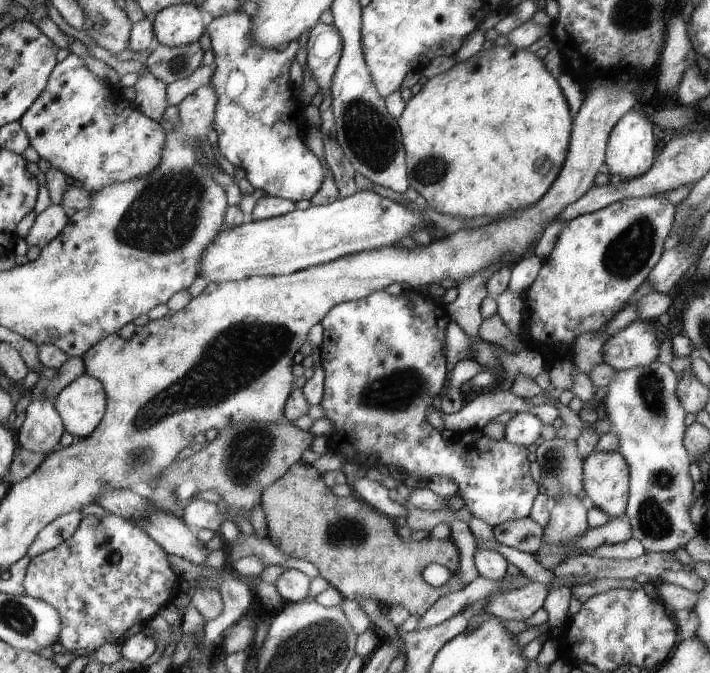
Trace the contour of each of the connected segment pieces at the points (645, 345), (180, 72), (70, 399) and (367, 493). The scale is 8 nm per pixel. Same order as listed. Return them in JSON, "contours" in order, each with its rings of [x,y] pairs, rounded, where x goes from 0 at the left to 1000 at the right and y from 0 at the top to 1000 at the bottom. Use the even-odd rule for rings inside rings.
{"contours":[[[[897,475],[854,502],[848,535],[866,551],[907,545],[924,536],[927,514],[924,493],[910,478]]],[[[280,61],[251,70],[225,65],[203,92],[207,104],[238,126],[270,111],[285,98],[287,80]]],[[[123,554],[101,565],[77,593],[99,645],[123,651],[151,617],[151,585],[145,568]]],[[[511,709],[504,710],[499,719],[494,721],[497,734],[508,741],[517,744],[525,755],[534,758],[542,767],[552,767],[552,771],[558,771],[563,767],[570,768],[575,762],[575,755],[555,746],[548,738],[548,728],[527,713]]]]}

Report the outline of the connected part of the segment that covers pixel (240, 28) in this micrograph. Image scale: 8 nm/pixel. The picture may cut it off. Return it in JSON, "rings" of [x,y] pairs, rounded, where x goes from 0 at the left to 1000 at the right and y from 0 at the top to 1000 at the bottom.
{"rings":[[[324,18],[301,27],[293,40],[299,58],[299,74],[303,89],[299,97],[301,111],[296,116],[296,128],[304,134],[308,153],[304,155],[301,193],[307,198],[307,221],[313,230],[348,266],[361,281],[375,288],[396,293],[415,302],[439,297],[454,278],[456,247],[428,214],[428,196],[420,178],[428,178],[428,166],[414,143],[408,128],[408,98],[424,71],[418,59],[411,59],[403,74],[375,74],[361,68],[355,59],[355,30],[349,21]]]}

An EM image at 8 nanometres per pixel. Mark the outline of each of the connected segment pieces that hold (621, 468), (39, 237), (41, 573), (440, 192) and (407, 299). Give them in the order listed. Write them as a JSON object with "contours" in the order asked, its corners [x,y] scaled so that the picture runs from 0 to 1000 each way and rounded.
{"contours":[[[[835,670],[821,686],[820,713],[823,737],[831,752],[839,752],[856,767],[873,768],[882,764],[883,747],[887,741],[889,707],[887,691],[873,672]]],[[[73,302],[62,315],[54,318],[48,334],[34,351],[37,363],[62,368],[87,345],[96,327],[93,312],[85,303]]],[[[125,764],[113,773],[110,786],[96,802],[42,832],[34,859],[34,884],[59,892],[82,906],[87,921],[82,964],[130,973],[146,957],[165,955],[183,930],[211,923],[231,897],[255,880],[256,859],[242,847],[237,825],[197,779],[163,764]]],[[[721,67],[694,70],[689,74],[676,74],[656,92],[644,94],[624,110],[606,116],[586,143],[577,146],[566,171],[559,177],[568,204],[568,217],[575,250],[577,281],[583,281],[600,296],[603,308],[623,318],[668,324],[672,321],[704,321],[730,311],[741,311],[759,300],[776,281],[777,273],[787,264],[789,256],[799,239],[800,208],[803,205],[803,184],[806,184],[806,163],[800,156],[797,140],[787,125],[786,116],[775,108],[769,92],[755,83],[752,77],[730,73]]],[[[585,428],[569,431],[561,438],[537,429],[535,432],[524,434],[524,438],[515,440],[513,444],[487,447],[469,456],[462,464],[462,468],[456,470],[456,474],[451,478],[454,486],[456,486],[456,502],[454,502],[454,511],[449,514],[451,541],[459,554],[456,590],[454,591],[454,597],[451,597],[451,603],[456,608],[459,620],[470,627],[470,645],[462,651],[462,655],[466,658],[466,666],[470,672],[480,673],[489,685],[497,685],[504,691],[566,695],[566,698],[575,701],[575,706],[586,706],[592,707],[592,710],[620,707],[638,713],[645,721],[645,730],[648,730],[645,734],[654,743],[654,752],[663,759],[665,767],[682,773],[682,776],[693,783],[718,773],[745,768],[751,746],[759,734],[761,724],[759,715],[754,713],[746,701],[751,679],[742,664],[718,660],[711,652],[693,654],[680,645],[676,637],[645,646],[644,651],[631,658],[614,636],[608,636],[600,627],[600,606],[625,579],[625,568],[628,568],[628,559],[631,559],[631,544],[628,544],[628,532],[625,532],[624,522],[631,478],[634,478],[634,467],[628,464],[627,455],[617,455],[608,446],[600,446]]]]}

